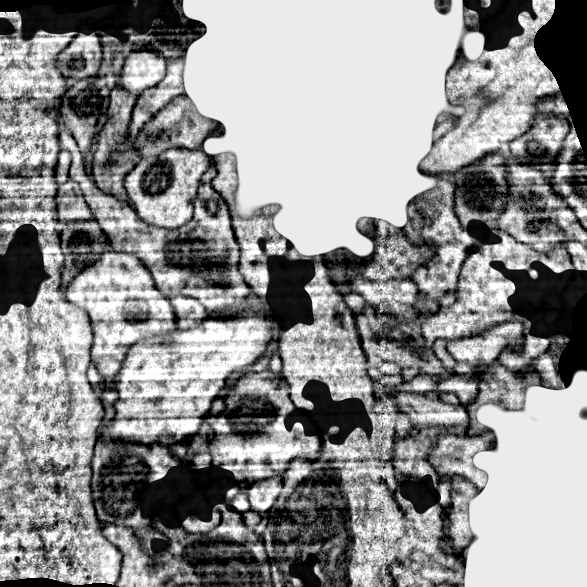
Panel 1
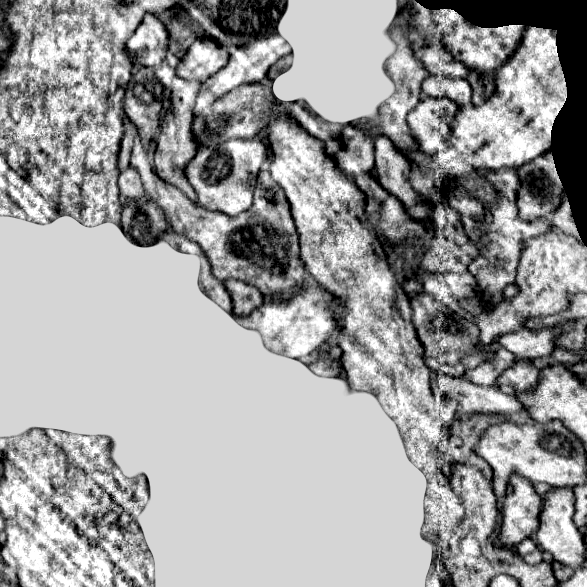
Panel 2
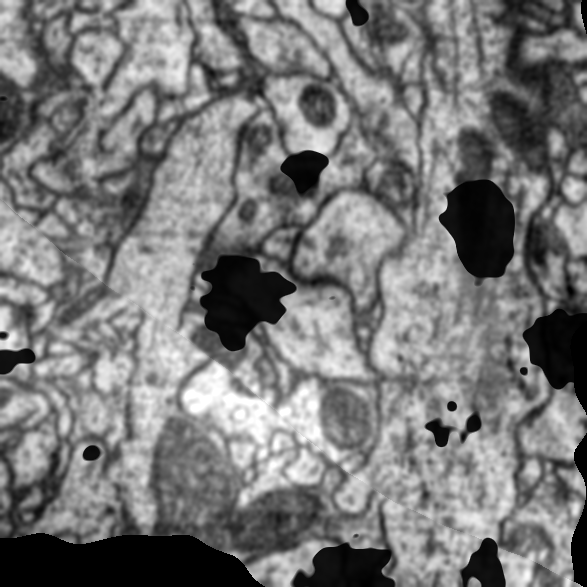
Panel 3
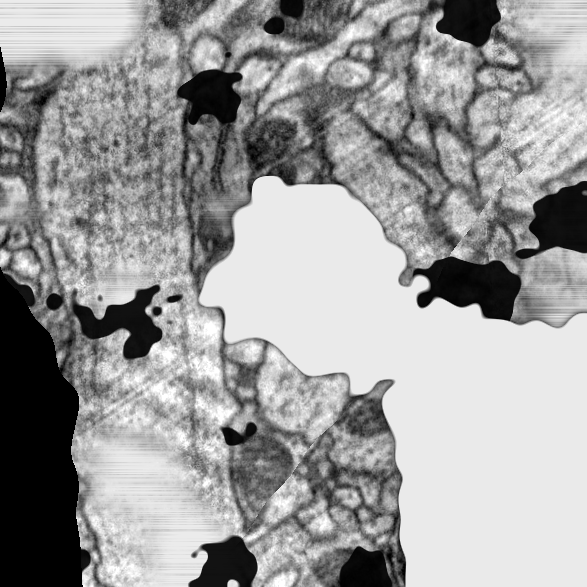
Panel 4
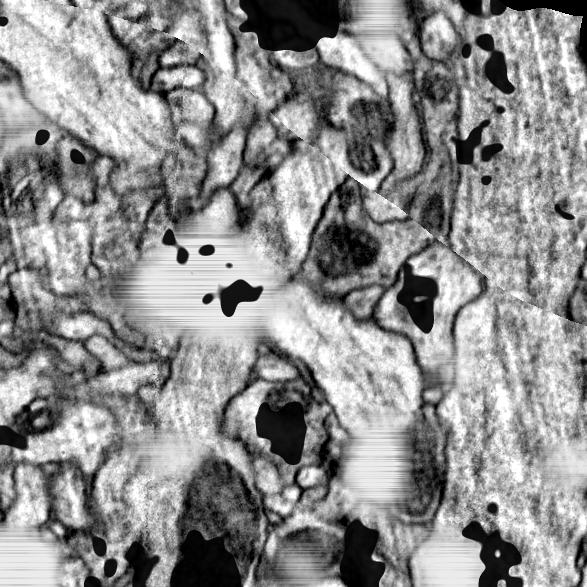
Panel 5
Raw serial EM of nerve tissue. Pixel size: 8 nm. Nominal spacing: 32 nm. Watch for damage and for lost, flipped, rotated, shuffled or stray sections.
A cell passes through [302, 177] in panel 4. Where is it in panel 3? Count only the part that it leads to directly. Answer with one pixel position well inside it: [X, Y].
[313, 113]

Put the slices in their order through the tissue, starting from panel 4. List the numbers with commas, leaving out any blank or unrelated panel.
4, 5, 2, 1, 3

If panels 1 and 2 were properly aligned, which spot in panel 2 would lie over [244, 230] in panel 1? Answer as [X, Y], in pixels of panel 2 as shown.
[305, 219]

